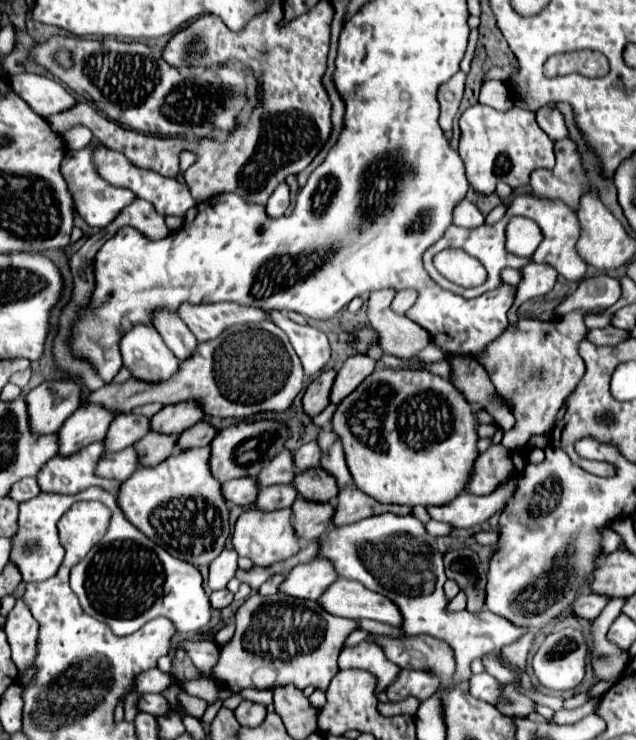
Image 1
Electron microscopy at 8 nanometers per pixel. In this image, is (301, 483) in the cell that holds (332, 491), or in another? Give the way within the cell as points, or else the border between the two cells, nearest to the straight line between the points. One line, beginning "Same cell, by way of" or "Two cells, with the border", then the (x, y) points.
Same cell, by way of (316, 484)

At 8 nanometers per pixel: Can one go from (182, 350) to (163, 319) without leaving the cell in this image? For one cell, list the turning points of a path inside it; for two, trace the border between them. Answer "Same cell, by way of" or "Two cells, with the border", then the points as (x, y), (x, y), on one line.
Same cell, by way of (167, 336)

